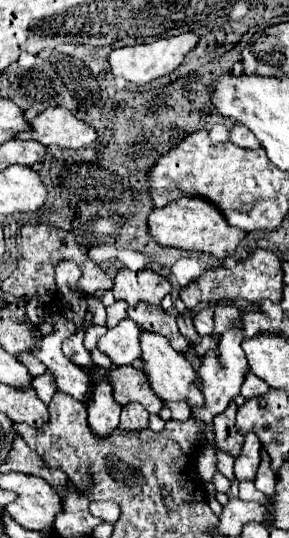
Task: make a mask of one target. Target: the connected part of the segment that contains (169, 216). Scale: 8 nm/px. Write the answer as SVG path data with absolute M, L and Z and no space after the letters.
M180 198L168 202L164 208L158 208L148 216L148 236L152 236L156 244L210 254L218 260L232 256L244 234L246 232L242 232L240 228L230 228L224 216L210 202L200 198Z

